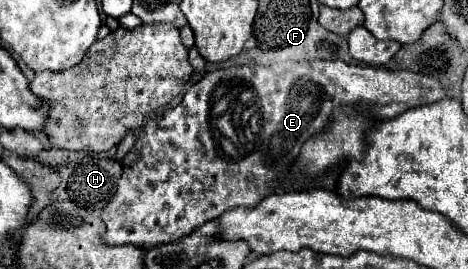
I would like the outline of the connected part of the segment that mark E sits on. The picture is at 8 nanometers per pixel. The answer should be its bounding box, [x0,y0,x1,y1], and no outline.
[100,61,448,251]

